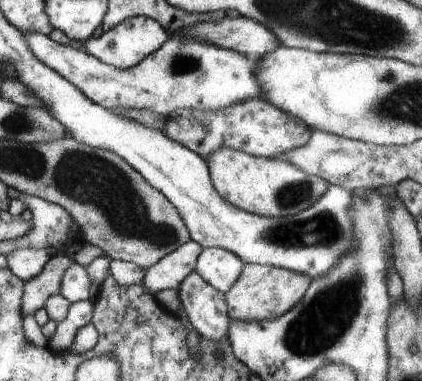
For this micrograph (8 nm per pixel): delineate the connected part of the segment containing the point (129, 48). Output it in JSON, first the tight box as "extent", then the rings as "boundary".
{"extent":[81,16,168,69],"boundary":[[[135,16],[121,21],[121,24],[115,25],[109,31],[104,31],[101,37],[97,37],[97,39],[91,37],[87,41],[81,40],[81,43],[85,45],[83,47],[85,53],[97,57],[99,61],[113,65],[117,69],[129,69],[159,49],[167,41],[168,35],[157,21],[143,16]]]}

